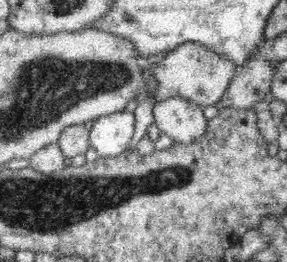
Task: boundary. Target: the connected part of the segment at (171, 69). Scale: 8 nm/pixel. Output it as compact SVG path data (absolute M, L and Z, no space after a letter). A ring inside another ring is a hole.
M186 41L171 50L162 61L146 63L146 71L149 71L158 82L158 90L153 94L154 103L167 98L180 97L204 108L221 100L223 92L237 74L238 68L234 61L218 55L216 51L206 49L200 43Z

